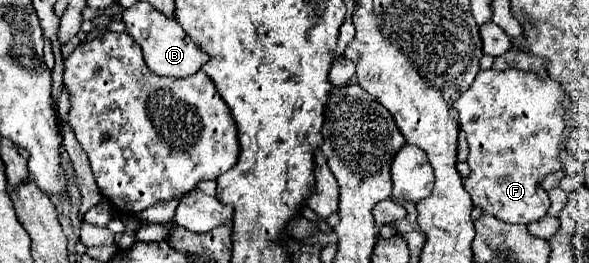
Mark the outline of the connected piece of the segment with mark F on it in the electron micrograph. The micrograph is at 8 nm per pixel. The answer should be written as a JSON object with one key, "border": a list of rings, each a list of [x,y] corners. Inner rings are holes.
{"border":[[[480,70],[472,86],[462,92],[462,96],[454,102],[454,108],[460,112],[460,130],[466,132],[466,140],[470,146],[468,166],[472,170],[470,178],[464,180],[466,192],[472,196],[474,206],[482,208],[486,214],[492,214],[500,220],[514,224],[528,224],[540,220],[548,212],[548,196],[542,190],[542,180],[562,170],[562,162],[558,158],[560,146],[564,144],[566,130],[566,108],[564,108],[566,90],[560,82],[550,76],[542,78],[532,70],[514,70],[506,72],[496,70]]]}

